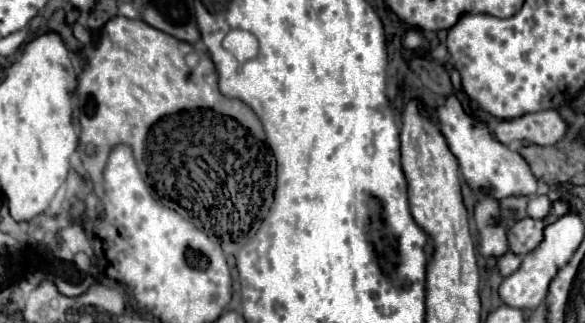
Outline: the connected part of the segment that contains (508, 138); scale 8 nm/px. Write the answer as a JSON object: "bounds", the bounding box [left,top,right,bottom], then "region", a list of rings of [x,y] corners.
{"bounds":[493,109,565,145],"region":[[[555,109],[539,111],[539,113],[527,113],[517,119],[501,121],[493,135],[505,145],[511,145],[513,141],[529,141],[533,145],[555,145],[565,135],[565,121]]]}

